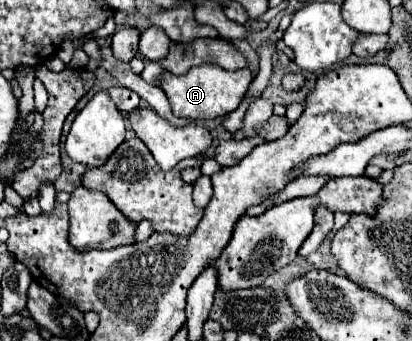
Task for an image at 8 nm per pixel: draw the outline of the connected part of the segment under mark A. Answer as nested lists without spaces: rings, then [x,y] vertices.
[[[203,64],[203,66],[191,68],[187,74],[181,74],[181,76],[175,76],[169,72],[161,74],[159,86],[165,90],[175,116],[191,118],[191,120],[207,120],[207,118],[223,118],[229,112],[233,112],[245,98],[245,92],[251,80],[253,76],[249,68],[229,72],[215,64]]]

